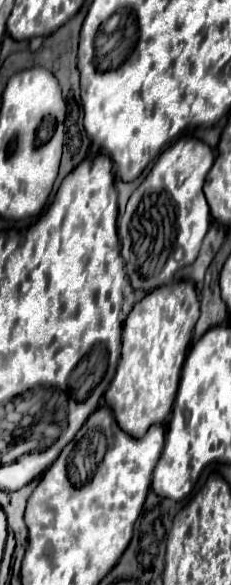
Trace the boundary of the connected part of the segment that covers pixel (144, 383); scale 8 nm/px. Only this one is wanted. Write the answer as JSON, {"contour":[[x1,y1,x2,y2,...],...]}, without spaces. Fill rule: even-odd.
{"contour":[[191,281,163,285,143,297,123,325,123,349,117,373,105,393,117,425,139,439,151,425,159,425,171,413,187,347,199,319,199,299]]}

